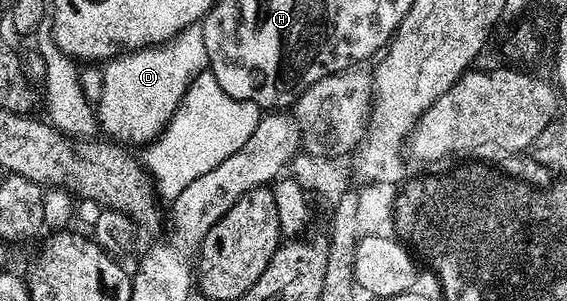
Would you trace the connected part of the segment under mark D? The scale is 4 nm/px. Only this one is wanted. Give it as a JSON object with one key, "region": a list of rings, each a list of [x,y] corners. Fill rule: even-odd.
{"region":[[[201,25],[184,28],[175,38],[161,42],[159,46],[145,46],[143,50],[132,50],[129,54],[119,54],[109,59],[101,67],[103,91],[96,103],[96,117],[101,133],[107,139],[127,147],[145,147],[154,141],[169,124],[176,112],[186,89],[205,71],[210,64],[210,49],[204,44]]]}

